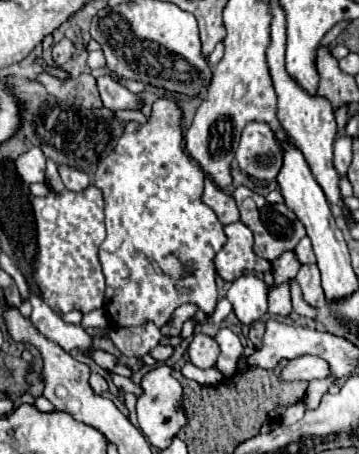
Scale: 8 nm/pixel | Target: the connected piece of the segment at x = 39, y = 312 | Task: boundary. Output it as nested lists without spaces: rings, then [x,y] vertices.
[[[30,293],[29,301],[33,305],[31,313],[33,325],[45,337],[53,339],[59,347],[63,347],[65,351],[73,351],[73,349],[89,349],[93,345],[93,339],[81,325],[71,325],[63,321],[43,299],[35,297],[33,293]]]

